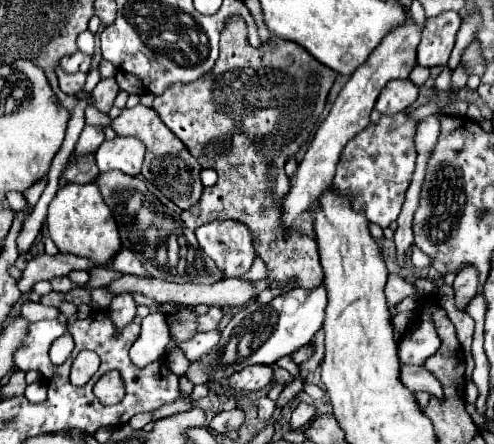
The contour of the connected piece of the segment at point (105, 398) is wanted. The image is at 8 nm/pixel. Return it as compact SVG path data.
M110 370L110 372L102 374L100 380L94 384L94 394L102 404L118 404L126 394L120 372Z

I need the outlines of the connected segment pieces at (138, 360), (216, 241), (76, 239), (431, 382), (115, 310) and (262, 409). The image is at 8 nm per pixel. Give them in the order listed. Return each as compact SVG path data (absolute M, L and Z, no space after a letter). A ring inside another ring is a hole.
M158 312L148 314L142 320L140 338L130 348L132 362L142 368L144 364L158 360L164 354L168 340L170 340L170 332L168 332L168 324L166 324L166 316L162 316Z
M216 220L196 230L200 248L216 262L224 276L238 278L252 266L254 244L250 230L234 220Z
M94 182L90 184L68 184L60 188L54 196L54 200L48 206L46 216L46 228L54 244L62 254L74 254L80 258L88 258L94 262L94 266L108 266L112 258L120 252L120 236L118 226L112 218L110 208L104 206L102 196L98 194L98 186Z
M402 366L400 380L412 392L426 390L428 394L434 394L438 400L442 400L442 396L444 396L440 382L428 370L424 370L424 366Z
M132 294L114 296L112 304L108 308L108 316L110 316L112 324L116 326L116 332L120 332L128 324L132 324L132 320L136 316L136 302L134 302Z
M264 396L264 398L258 400L258 416L260 416L262 420L268 420L274 410L276 410L276 404L274 404L268 396Z

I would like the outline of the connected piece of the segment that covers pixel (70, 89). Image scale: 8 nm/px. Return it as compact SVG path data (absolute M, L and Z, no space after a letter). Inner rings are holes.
M56 66L56 76L58 76L58 84L60 84L60 90L64 94L78 94L82 88L84 88L84 82L86 82L86 74L84 72L76 72L76 74L68 74L64 72L60 66Z

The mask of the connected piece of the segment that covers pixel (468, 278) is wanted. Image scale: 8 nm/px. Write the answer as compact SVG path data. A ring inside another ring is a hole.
M466 268L466 270L460 270L454 284L454 302L456 302L456 308L458 310L466 310L468 302L474 298L476 294L476 288L478 288L478 274L474 274L472 268Z

